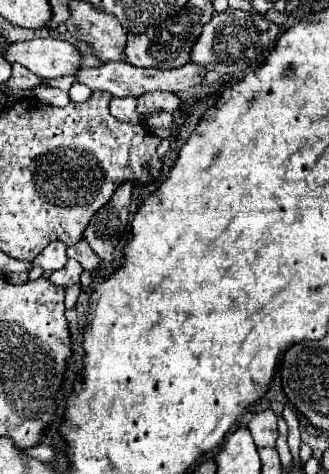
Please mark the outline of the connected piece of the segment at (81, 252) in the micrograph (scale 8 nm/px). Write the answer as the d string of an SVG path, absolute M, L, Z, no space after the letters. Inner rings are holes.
M81 239L77 245L69 247L69 249L67 249L67 255L69 255L71 259L77 259L77 261L83 265L85 271L95 271L95 269L99 267L99 261L101 261L101 259L91 251L91 247L87 247L87 241L85 241L85 239Z

